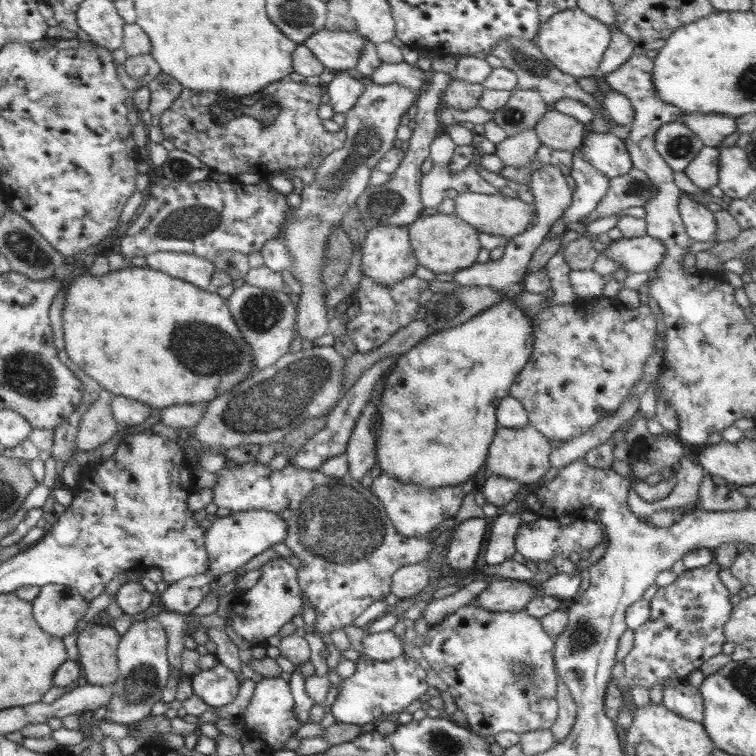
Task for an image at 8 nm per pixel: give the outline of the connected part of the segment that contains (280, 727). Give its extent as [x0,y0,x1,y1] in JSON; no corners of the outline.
[243,677,302,754]

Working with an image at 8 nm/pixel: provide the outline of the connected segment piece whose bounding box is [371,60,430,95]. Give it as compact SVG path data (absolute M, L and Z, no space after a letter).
M403 60L399 63L381 62L372 72L371 79L378 85L398 83L412 89L418 95L428 83L429 76L430 74L420 70L418 66L410 65Z

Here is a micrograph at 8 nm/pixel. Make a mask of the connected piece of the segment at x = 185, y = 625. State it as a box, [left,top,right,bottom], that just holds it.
[153,610,200,703]

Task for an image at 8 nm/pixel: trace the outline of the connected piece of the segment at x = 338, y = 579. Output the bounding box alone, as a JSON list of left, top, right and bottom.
[211,461,433,676]

